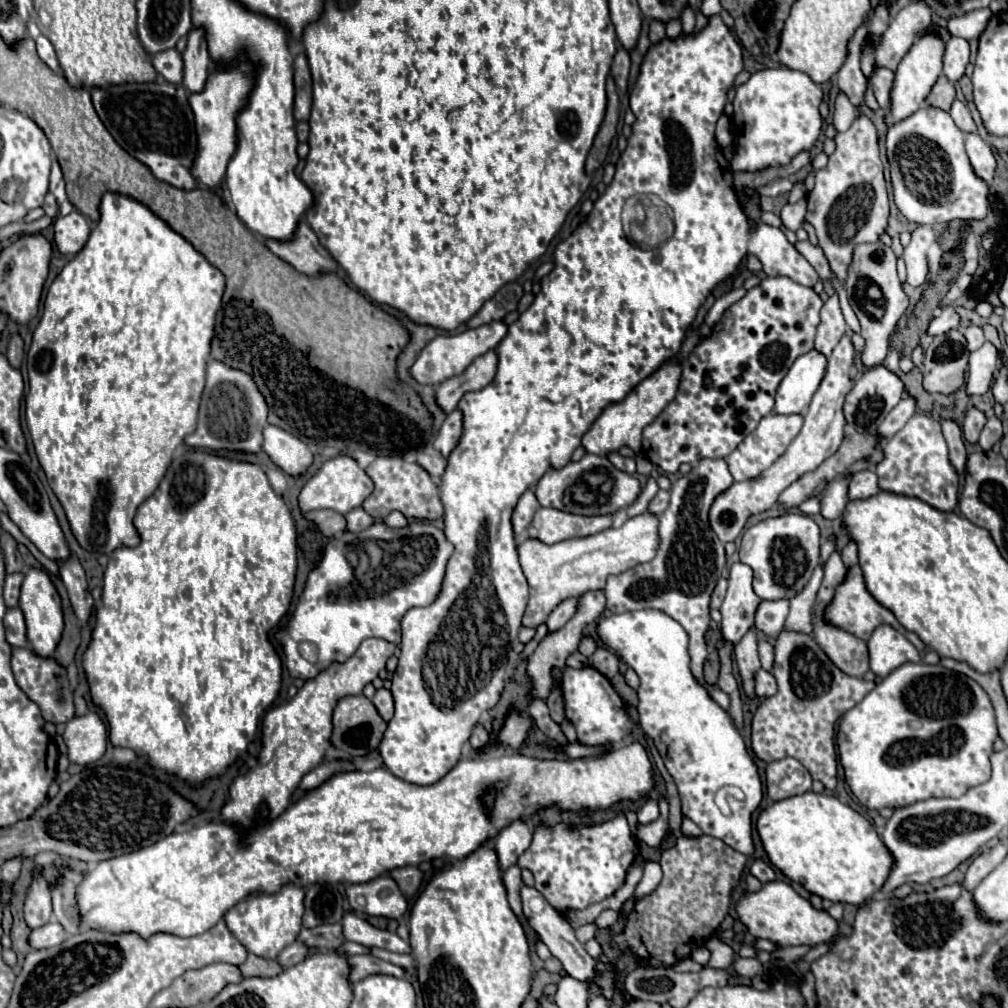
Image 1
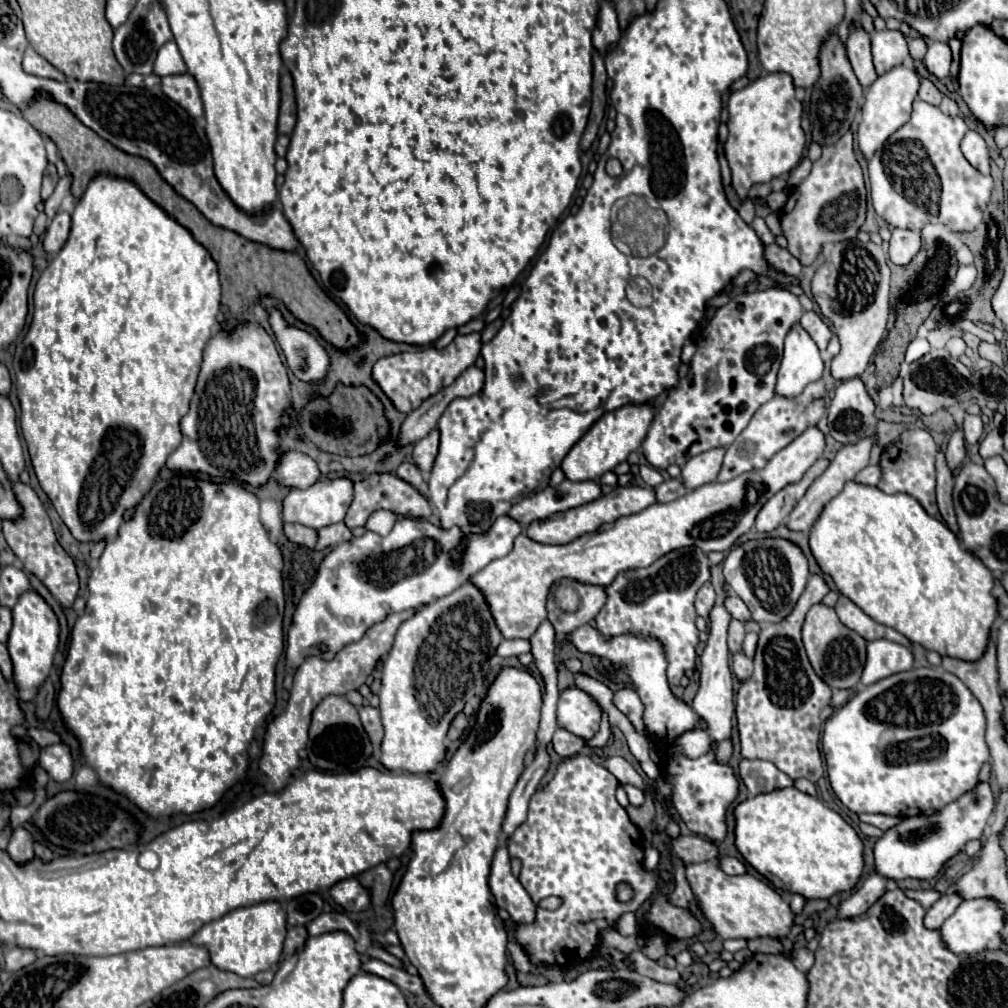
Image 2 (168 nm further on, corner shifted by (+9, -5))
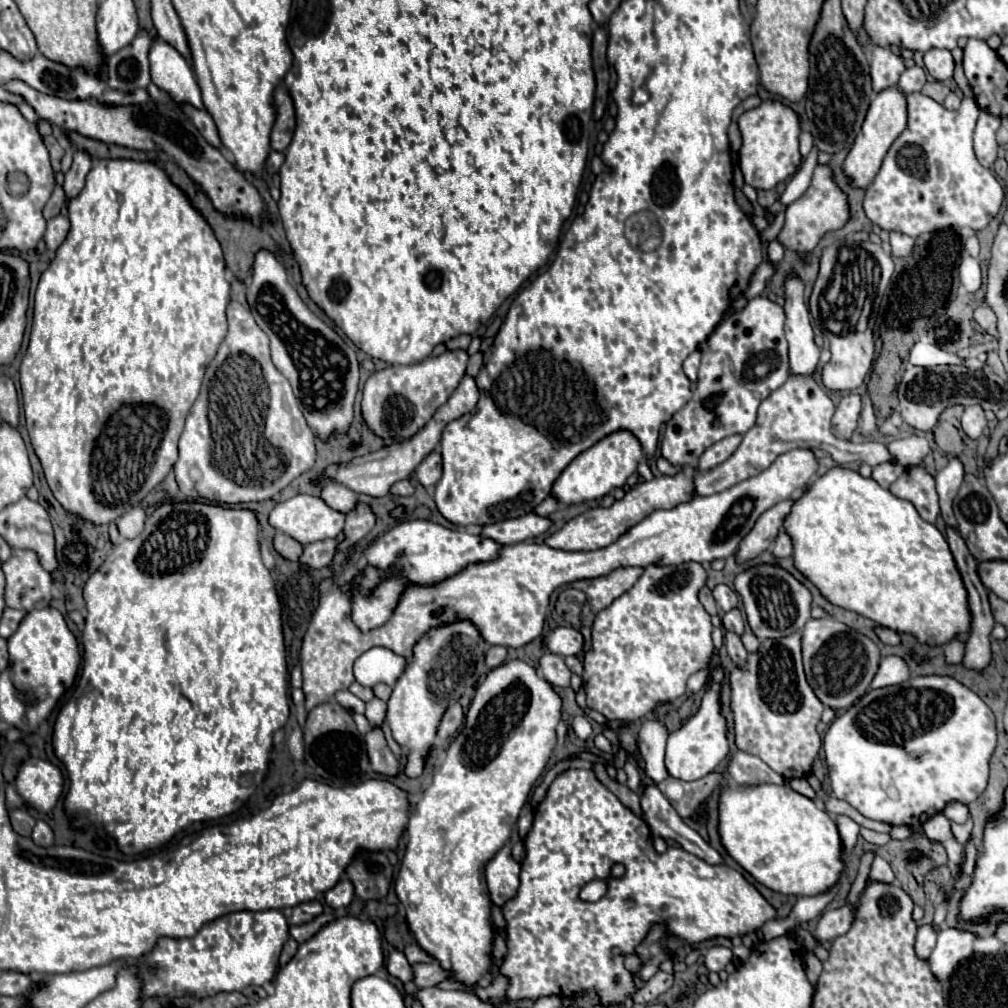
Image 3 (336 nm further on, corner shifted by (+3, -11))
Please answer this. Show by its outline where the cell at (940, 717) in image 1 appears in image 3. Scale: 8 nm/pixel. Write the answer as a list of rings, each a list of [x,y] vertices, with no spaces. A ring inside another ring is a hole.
[[[918,676],[918,678],[910,678],[910,680],[896,684],[896,686],[886,686],[880,690],[866,692],[858,700],[858,704],[854,704],[852,708],[848,708],[846,712],[842,712],[840,716],[834,718],[834,722],[826,730],[826,736],[822,740],[822,748],[826,754],[826,766],[828,766],[832,792],[836,798],[846,800],[862,816],[878,820],[878,822],[886,822],[890,826],[900,826],[900,824],[922,826],[928,818],[942,812],[950,802],[970,804],[986,790],[988,774],[990,774],[990,756],[994,754],[994,748],[996,748],[996,722],[994,722],[994,714],[986,706],[986,702],[980,696],[976,696],[970,688],[966,688],[964,684],[958,684],[958,680],[954,680],[950,676]]]

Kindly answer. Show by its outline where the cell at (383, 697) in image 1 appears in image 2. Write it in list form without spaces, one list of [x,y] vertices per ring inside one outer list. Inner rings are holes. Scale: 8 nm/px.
[[[364,706],[364,708],[358,708],[360,712],[360,722],[374,746],[374,750],[380,748],[380,742],[382,742],[382,736],[384,736],[384,730],[382,730],[382,722],[380,722],[380,712],[372,706]]]

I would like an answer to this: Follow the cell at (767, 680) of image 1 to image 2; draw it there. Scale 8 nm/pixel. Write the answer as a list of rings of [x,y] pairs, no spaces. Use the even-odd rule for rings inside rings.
[[[742,650],[732,654],[732,672],[738,676],[738,680],[744,680],[748,674],[752,674],[752,660]]]

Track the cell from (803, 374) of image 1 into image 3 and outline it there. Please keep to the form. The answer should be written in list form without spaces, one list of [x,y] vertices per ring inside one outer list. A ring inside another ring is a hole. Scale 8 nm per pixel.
[[[798,278],[786,280],[786,340],[790,346],[790,372],[796,376],[812,376],[820,360],[820,348],[814,342],[810,312],[802,298],[804,284]]]

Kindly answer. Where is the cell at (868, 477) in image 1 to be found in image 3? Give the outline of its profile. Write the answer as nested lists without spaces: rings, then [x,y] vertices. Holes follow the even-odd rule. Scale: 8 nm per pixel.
[[[884,462],[874,466],[872,470],[872,480],[876,480],[882,488],[890,488],[890,484],[896,480],[896,466],[892,462]]]

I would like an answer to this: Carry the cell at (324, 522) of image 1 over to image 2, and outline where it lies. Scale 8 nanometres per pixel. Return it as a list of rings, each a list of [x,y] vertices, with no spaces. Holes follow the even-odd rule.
[[[284,524],[284,534],[290,542],[306,548],[314,548],[316,544],[316,530],[308,530],[306,526],[300,524]]]

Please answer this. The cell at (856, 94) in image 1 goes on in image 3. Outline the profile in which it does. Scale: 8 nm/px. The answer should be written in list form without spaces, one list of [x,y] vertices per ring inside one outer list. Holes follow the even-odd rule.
[[[816,166],[810,188],[796,202],[792,202],[786,208],[786,222],[778,234],[778,242],[782,246],[794,250],[796,254],[804,256],[804,262],[808,264],[810,260],[806,258],[806,254],[818,246],[822,236],[826,236],[828,232],[844,228],[848,220],[850,220],[848,194],[832,180],[832,168],[830,166]]]

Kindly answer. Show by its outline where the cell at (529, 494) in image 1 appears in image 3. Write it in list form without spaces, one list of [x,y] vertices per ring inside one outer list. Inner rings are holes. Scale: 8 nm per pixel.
[[[404,520],[404,522],[396,524],[390,532],[380,536],[360,556],[356,576],[360,576],[366,566],[386,572],[386,576],[382,576],[368,594],[360,592],[362,586],[356,580],[350,582],[352,620],[360,628],[360,632],[378,628],[378,626],[386,624],[386,620],[390,620],[390,616],[394,614],[394,608],[398,606],[398,600],[402,598],[402,592],[406,592],[406,588],[410,588],[410,584],[422,584],[422,586],[440,584],[442,580],[456,576],[458,572],[462,572],[462,568],[468,568],[470,564],[496,560],[500,550],[502,550],[502,544],[498,544],[496,540],[490,540],[482,534],[450,530],[450,528],[444,528],[444,526],[428,522],[428,520]]]

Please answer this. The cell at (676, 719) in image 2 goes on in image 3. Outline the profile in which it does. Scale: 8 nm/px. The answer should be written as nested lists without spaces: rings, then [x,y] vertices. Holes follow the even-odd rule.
[[[558,626],[548,634],[544,644],[550,648],[550,652],[560,656],[578,656],[584,650],[584,636],[576,628]]]

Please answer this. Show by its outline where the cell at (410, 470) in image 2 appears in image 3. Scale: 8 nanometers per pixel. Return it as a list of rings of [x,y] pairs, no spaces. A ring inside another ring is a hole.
[[[400,480],[396,482],[392,488],[390,488],[392,494],[398,494],[398,496],[412,496],[414,494],[414,486],[410,480]]]

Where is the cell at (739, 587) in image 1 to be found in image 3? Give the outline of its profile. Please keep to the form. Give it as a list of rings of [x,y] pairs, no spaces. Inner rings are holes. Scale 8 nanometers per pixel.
[[[716,664],[710,670],[710,686],[702,698],[698,712],[686,724],[682,724],[676,732],[672,732],[668,738],[666,768],[668,768],[670,776],[674,776],[678,780],[698,780],[698,778],[706,776],[708,772],[716,770],[716,766],[728,756],[728,752],[730,752],[728,722],[722,716],[722,700],[720,700],[722,684],[724,684],[724,668],[722,668],[722,664]]]

